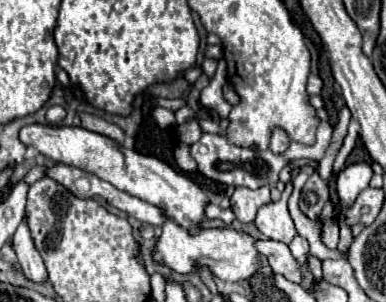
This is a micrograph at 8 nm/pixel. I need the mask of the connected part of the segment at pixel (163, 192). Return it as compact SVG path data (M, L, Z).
M29 124L19 130L19 140L25 146L37 148L43 156L47 156L53 162L75 166L81 170L87 170L95 174L97 178L113 184L115 188L137 196L153 206L159 206L171 220L175 220L179 226L187 228L189 232L199 232L199 222L205 218L205 204L209 198L205 192L185 174L175 172L169 164L161 162L155 156L147 156L135 150L121 148L115 140L79 128L79 126L43 126L43 124Z

